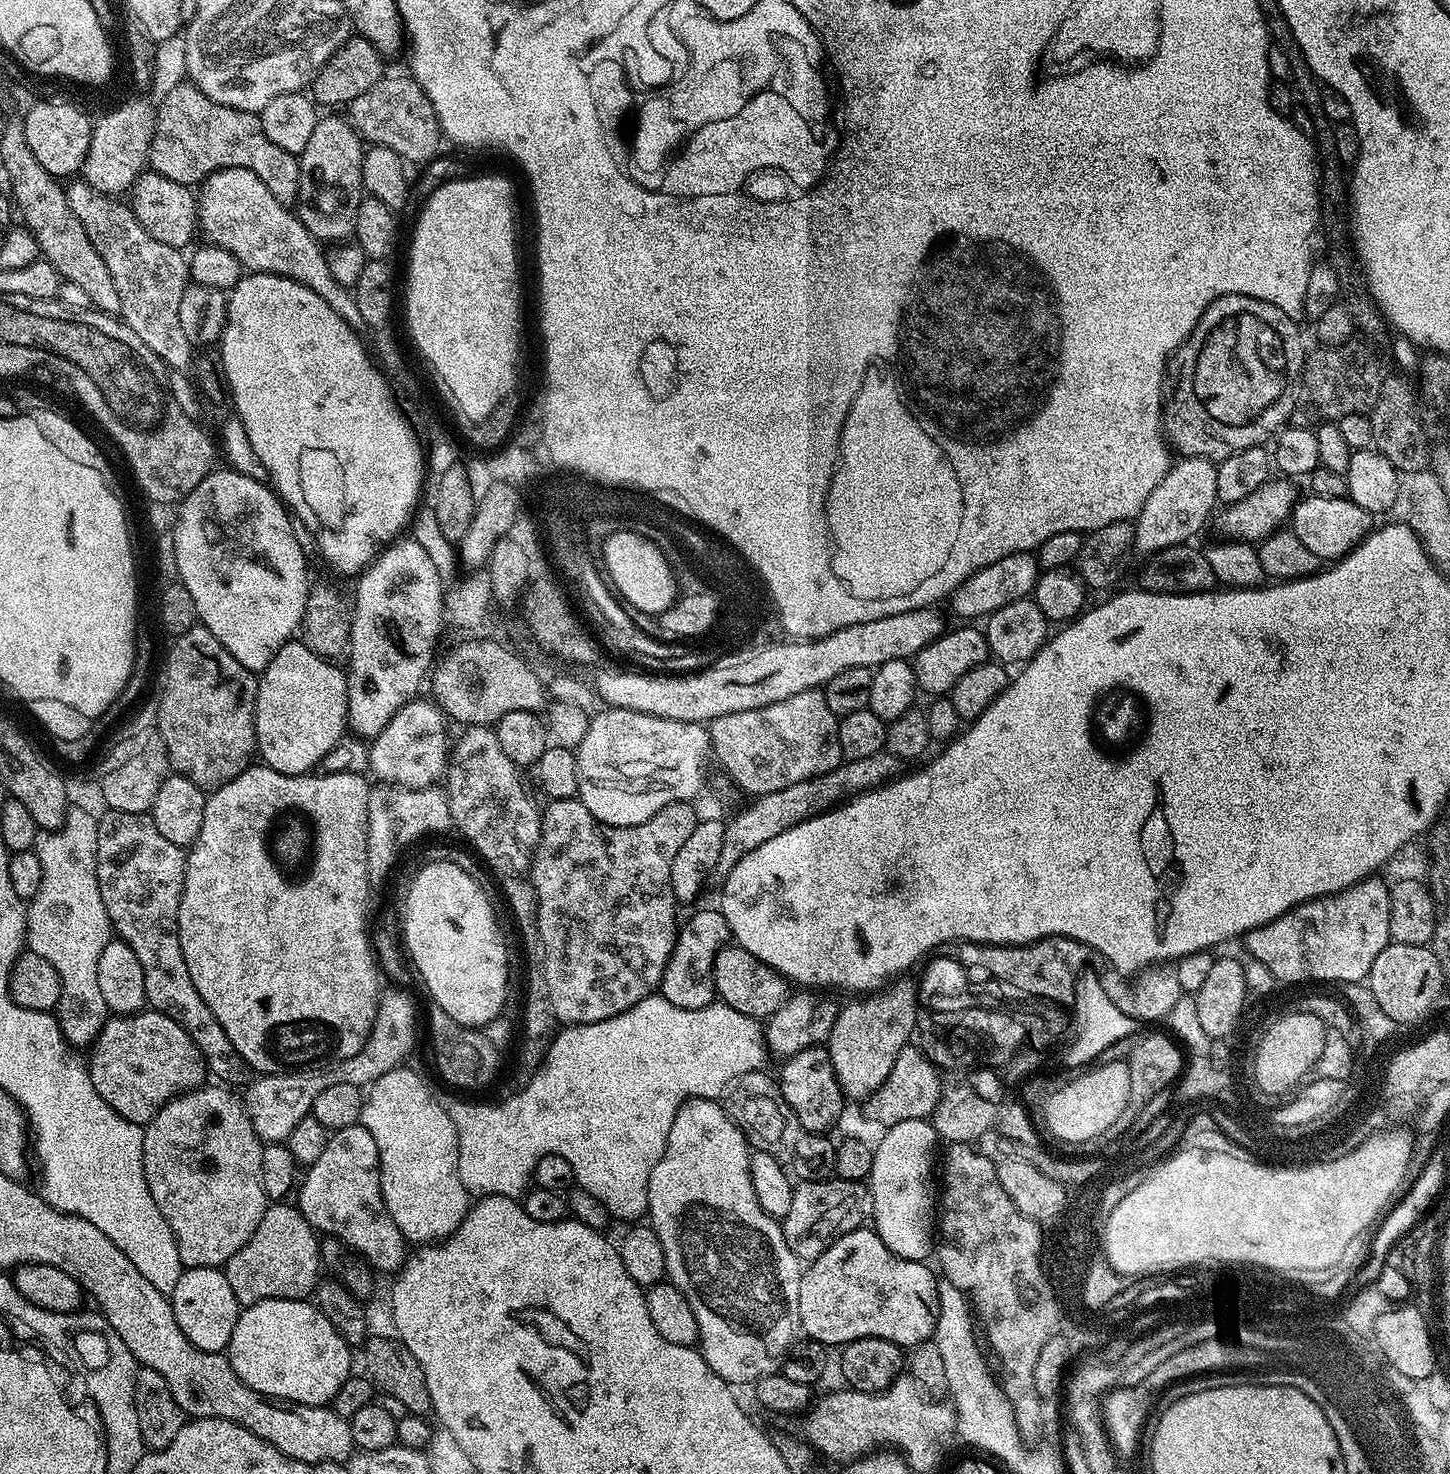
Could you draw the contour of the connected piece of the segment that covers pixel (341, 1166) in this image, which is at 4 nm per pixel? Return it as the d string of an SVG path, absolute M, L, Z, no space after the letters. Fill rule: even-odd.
M359 1122L335 1129L329 1135L322 1155L318 1157L318 1162L311 1164L305 1172L308 1173L305 1176L303 1173L298 1184L298 1193L300 1192L298 1207L300 1213L306 1218L306 1222L310 1222L310 1226L315 1228L317 1233L336 1236L342 1242L346 1242L346 1246L353 1248L358 1255L364 1256L369 1266L377 1273L399 1272L406 1259L406 1251L404 1252L406 1241L404 1235L398 1230L394 1218L390 1218L386 1210L386 1202L382 1198L378 1146L375 1145L370 1130L366 1130Z

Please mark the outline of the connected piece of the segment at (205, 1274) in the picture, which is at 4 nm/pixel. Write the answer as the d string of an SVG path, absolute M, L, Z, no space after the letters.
M184 1268L170 1293L174 1318L182 1326L182 1334L204 1352L223 1353L234 1334L242 1306L230 1290L230 1282L220 1268Z

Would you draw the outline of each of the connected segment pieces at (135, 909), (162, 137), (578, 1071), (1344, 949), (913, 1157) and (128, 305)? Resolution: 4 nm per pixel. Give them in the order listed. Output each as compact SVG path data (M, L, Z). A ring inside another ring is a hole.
M109 811L108 816L100 816L98 820L98 850L96 851L96 877L98 890L102 890L102 902L106 906L106 914L112 919L115 935L125 940L138 954L138 962L142 962L142 974L146 982L146 1004L151 1011L166 1014L166 1018L174 1018L186 1034L200 1047L205 1069L212 1072L217 1081L224 1086L247 1086L252 1083L254 1073L248 1063L234 1050L234 1042L226 1038L226 1030L222 1030L222 1022L214 1018L214 1010L206 1006L202 994L194 986L194 978L190 978L190 970L186 970L186 958L182 958L182 946L178 934L178 906L184 889L184 875L188 865L185 849L174 842L162 838L158 834L158 826L154 826L151 815L130 814L129 812Z
M183 83L174 85L160 104L158 100L154 138L148 151L151 171L179 184L196 186L223 168L245 168L266 182L278 202L295 205L300 194L300 161L266 136L259 115L222 106L222 102L206 98L196 84Z
M653 994L638 1002L633 1008L628 1008L617 1016L612 1016L609 1020L602 1020L600 1022L594 1022L593 1024L578 1024L575 1026L561 1027L559 1031L555 1033L552 1044L549 1046L548 1052L544 1056L543 1063L536 1070L533 1076L529 1078L528 1084L523 1085L523 1087L519 1089L521 1092L518 1093L517 1096L512 1096L509 1098L509 1100L502 1101L501 1104L467 1104L467 1102L464 1100L456 1100L453 1102L453 1104L449 1103L447 1105L448 1113L454 1122L456 1133L458 1134L458 1174L462 1178L462 1186L467 1190L467 1192L469 1192L469 1194L476 1198L481 1196L511 1196L513 1198L520 1198L523 1197L526 1189L529 1187L530 1181L532 1180L532 1171L538 1162L538 1158L542 1158L546 1154L558 1154L562 1158L566 1158L566 1162L570 1162L570 1170L574 1170L576 1184L592 1194L594 1198L598 1198L599 1202L602 1202L602 1205L608 1211L609 1217L616 1219L617 1216L617 1218L620 1220L632 1220L628 1222L639 1221L648 1211L648 1183L650 1182L652 1168L654 1166L658 1166L658 1162L666 1150L666 1138L670 1138L670 1126L674 1122L674 1114L678 1112L680 1105L683 1104L685 1100L692 1099L693 1096L701 1096L707 1100L716 1100L717 1098L723 1097L725 1086L728 1085L728 1083L730 1083L734 1078L738 1078L738 1074L746 1074L747 1072L754 1072L763 1069L765 1067L764 1056L766 1057L766 1045L764 1043L764 1034L762 1031L761 1021L755 1020L753 1016L742 1014L738 1010L731 1008L729 1004L725 1004L723 1002L713 1002L711 1004L707 1004L707 1006L705 1006L702 1010L682 1010L678 1006L674 1006L670 1002L666 1002L666 998L664 996Z
M1373 874L1332 896L1319 896L1316 900L1294 906L1286 914L1258 926L1243 937L1242 943L1249 952L1247 955L1267 966L1278 982L1304 984L1307 980L1336 980L1344 984L1366 979L1370 966L1374 966L1374 958L1382 954L1392 939L1388 889L1389 885L1379 875Z
M907 1120L906 1122L898 1122L894 1125L896 1132L896 1148L876 1148L872 1153L872 1175L868 1177L867 1187L872 1187L872 1200L870 1196L870 1220L874 1225L874 1231L882 1238L884 1245L896 1255L898 1258L906 1258L907 1260L927 1261L934 1252L934 1209L937 1207L938 1200L934 1195L934 1168L932 1172L932 1163L937 1163L938 1152L936 1156L936 1144L938 1145L938 1137L936 1131L932 1129L931 1123L928 1120Z
M83 180L71 181L65 192L70 208L82 222L91 244L98 250L110 270L110 276L114 278L119 294L120 316L132 330L131 335L157 354L169 369L185 371L194 360L194 346L186 338L179 321L179 303L190 280L185 253L158 242L138 222L131 207L121 203L121 199L94 191Z

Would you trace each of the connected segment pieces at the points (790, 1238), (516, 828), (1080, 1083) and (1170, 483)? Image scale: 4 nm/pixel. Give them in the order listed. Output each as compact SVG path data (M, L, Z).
M829 1178L806 1180L792 1190L790 1210L782 1218L786 1246L801 1262L811 1262L821 1256L839 1236L861 1227L866 1216L866 1200L860 1197L861 1185L854 1180Z
M473 724L462 732L451 745L446 769L449 812L455 831L460 831L486 859L527 873L532 854L540 843L541 809L536 809L524 793L516 773L518 765L506 758L495 727Z
M1125 1061L1100 1062L1073 1076L1076 1077L1069 1084L1061 1083L1050 1094L1042 1109L1049 1134L1057 1136L1064 1144L1086 1142L1086 1138L1102 1134L1102 1130L1108 1129L1118 1119L1118 1114L1126 1110L1130 1098L1130 1070Z
M1185 456L1177 459L1172 467L1168 469L1166 478L1162 478L1162 482L1158 482L1158 486L1154 486L1150 498L1146 498L1140 515L1134 521L1136 530L1135 551L1137 553L1140 551L1144 552L1143 554L1151 554L1162 550L1166 546L1189 543L1193 539L1191 536L1198 535L1203 530L1204 523L1208 519L1208 523L1213 519L1218 508L1217 494L1218 474L1216 473L1216 464L1213 461L1201 456Z

